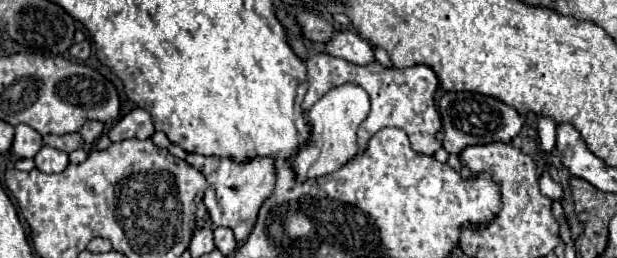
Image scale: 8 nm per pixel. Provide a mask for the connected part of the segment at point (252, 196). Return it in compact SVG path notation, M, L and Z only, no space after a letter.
M189 154L185 158L193 168L201 170L209 182L209 188L205 192L205 206L215 226L229 226L235 234L237 242L247 240L251 234L257 212L261 204L271 196L275 188L275 160L271 156L255 156L245 162L237 162L233 158L217 158L217 156L201 156L201 154Z

